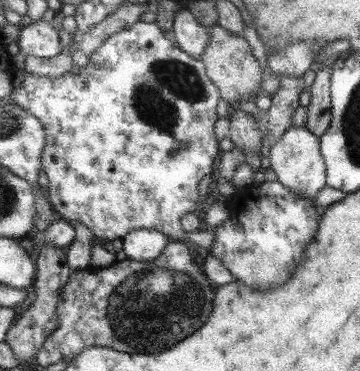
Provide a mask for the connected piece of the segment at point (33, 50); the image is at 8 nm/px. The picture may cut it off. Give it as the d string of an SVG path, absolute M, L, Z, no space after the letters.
M36 21L23 25L18 43L26 59L28 56L38 56L54 60L63 54L60 32L51 23Z

